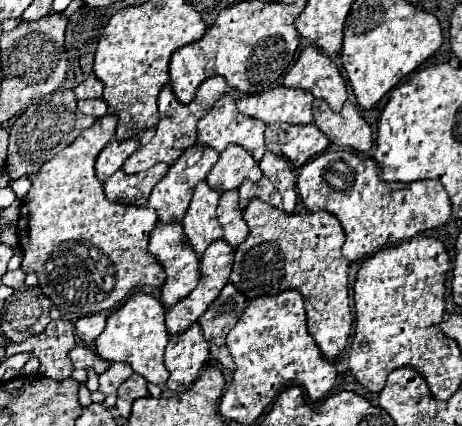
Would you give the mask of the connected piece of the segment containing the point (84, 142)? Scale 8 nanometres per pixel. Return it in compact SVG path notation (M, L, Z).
M105 115L95 121L81 137L77 137L69 147L65 147L57 157L47 161L39 173L29 175L31 189L21 205L19 215L19 239L23 251L21 267L27 273L37 273L41 291L59 307L63 313L83 315L97 315L119 307L127 295L135 287L161 287L165 283L165 271L153 257L149 257L149 233L157 225L157 213L149 207L135 207L125 203L111 203L105 193L103 185L95 175L95 159L101 149L113 139L117 129L117 117Z

